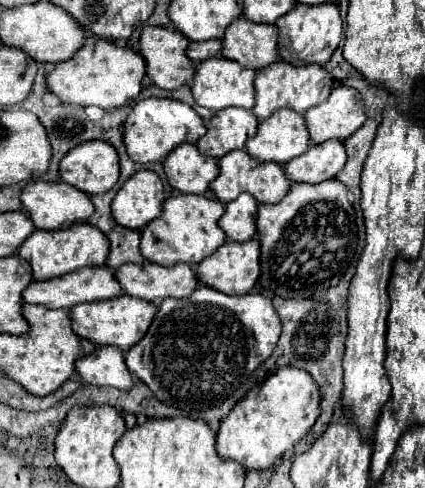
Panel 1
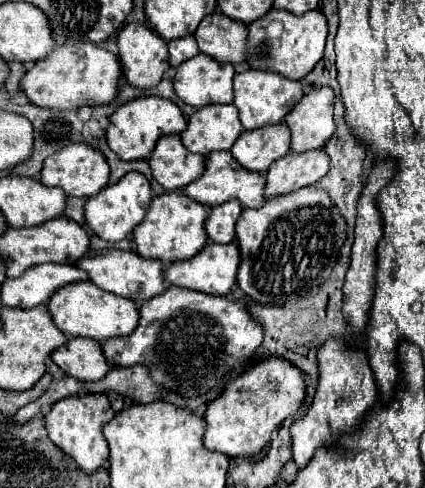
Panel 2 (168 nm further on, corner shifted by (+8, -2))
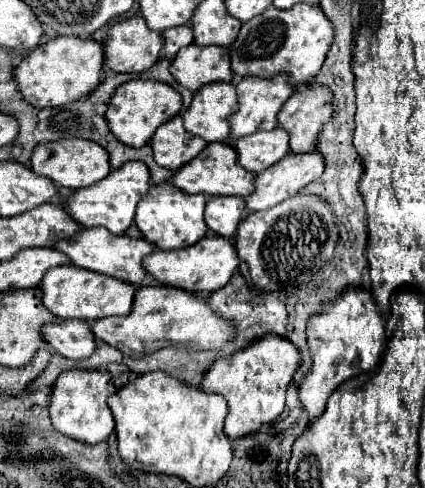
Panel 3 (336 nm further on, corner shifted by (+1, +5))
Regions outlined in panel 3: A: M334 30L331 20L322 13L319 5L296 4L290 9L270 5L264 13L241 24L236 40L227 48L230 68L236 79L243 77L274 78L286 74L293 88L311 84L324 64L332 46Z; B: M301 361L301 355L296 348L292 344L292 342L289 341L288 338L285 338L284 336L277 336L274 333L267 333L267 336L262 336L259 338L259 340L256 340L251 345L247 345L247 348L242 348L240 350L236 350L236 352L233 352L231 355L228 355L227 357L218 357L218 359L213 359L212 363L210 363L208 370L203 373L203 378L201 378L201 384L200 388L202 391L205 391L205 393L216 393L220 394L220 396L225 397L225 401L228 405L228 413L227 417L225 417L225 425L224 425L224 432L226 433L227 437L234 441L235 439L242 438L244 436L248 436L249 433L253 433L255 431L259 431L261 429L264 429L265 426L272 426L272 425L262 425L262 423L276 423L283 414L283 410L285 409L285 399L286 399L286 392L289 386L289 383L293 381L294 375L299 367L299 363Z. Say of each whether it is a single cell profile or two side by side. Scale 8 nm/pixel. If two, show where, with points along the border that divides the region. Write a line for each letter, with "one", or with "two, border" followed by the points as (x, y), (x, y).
A: one
B: one

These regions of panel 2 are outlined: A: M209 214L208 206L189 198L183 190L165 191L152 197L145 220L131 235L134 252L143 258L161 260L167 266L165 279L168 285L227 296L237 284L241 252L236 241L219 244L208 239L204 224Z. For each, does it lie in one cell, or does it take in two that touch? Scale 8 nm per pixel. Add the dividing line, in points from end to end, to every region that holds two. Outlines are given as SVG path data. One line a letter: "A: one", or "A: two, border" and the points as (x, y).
A: two, border (209, 240), (195, 255), (187, 259), (174, 261), (167, 266)

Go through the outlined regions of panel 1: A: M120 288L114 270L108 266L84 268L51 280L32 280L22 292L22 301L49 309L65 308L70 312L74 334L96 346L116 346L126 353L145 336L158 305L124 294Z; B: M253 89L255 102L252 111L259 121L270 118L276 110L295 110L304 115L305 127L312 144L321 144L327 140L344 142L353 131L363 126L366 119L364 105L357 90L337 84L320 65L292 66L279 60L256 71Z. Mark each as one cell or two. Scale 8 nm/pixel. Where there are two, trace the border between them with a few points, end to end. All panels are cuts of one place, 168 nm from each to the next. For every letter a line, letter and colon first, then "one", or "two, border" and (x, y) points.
A: two, border (123, 292), (121, 295), (96, 301), (80, 301), (68, 309)
B: two, border (336, 83), (324, 100), (309, 107), (304, 114)

